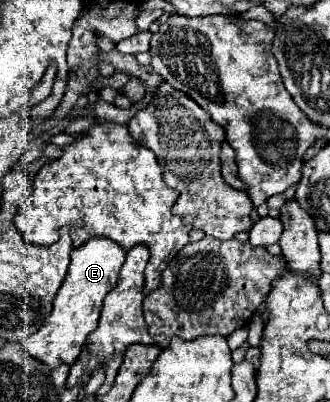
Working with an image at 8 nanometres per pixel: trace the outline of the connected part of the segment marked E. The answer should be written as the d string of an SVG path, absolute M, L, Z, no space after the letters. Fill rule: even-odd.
M91 238L91 242L85 242L81 248L73 248L67 278L53 300L53 312L45 324L23 342L25 352L49 366L73 364L87 334L97 328L103 298L117 286L125 258L127 252L119 250L115 242L107 242L107 238Z

